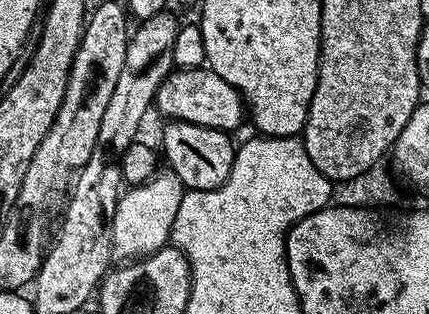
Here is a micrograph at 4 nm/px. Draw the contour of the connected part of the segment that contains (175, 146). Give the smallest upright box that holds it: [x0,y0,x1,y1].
[161,119,236,191]

